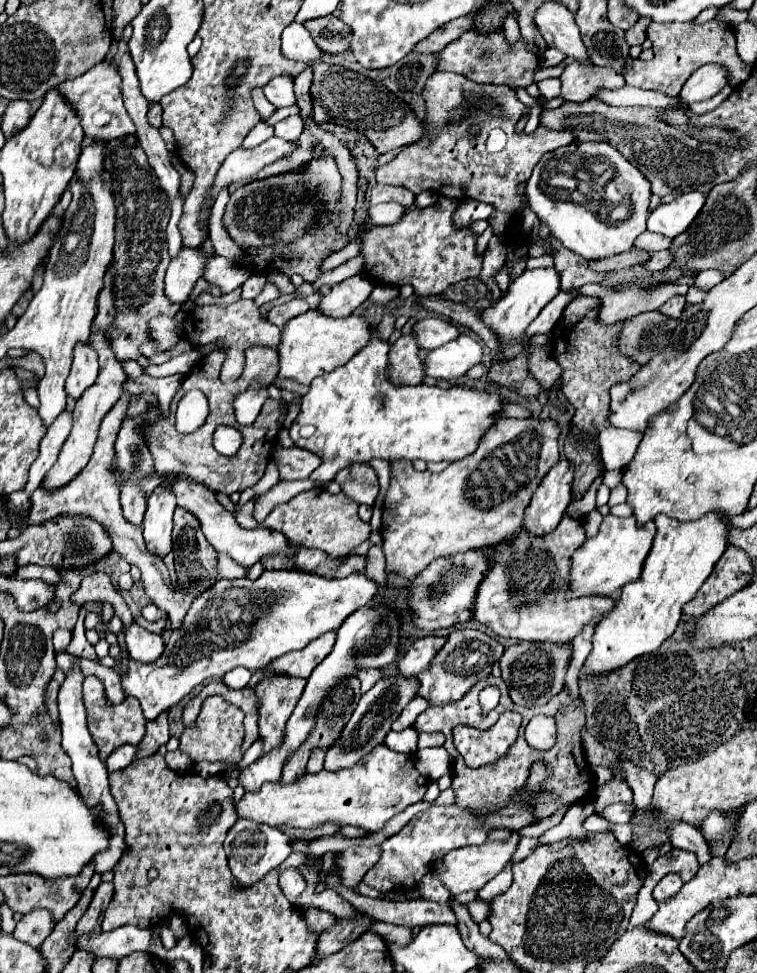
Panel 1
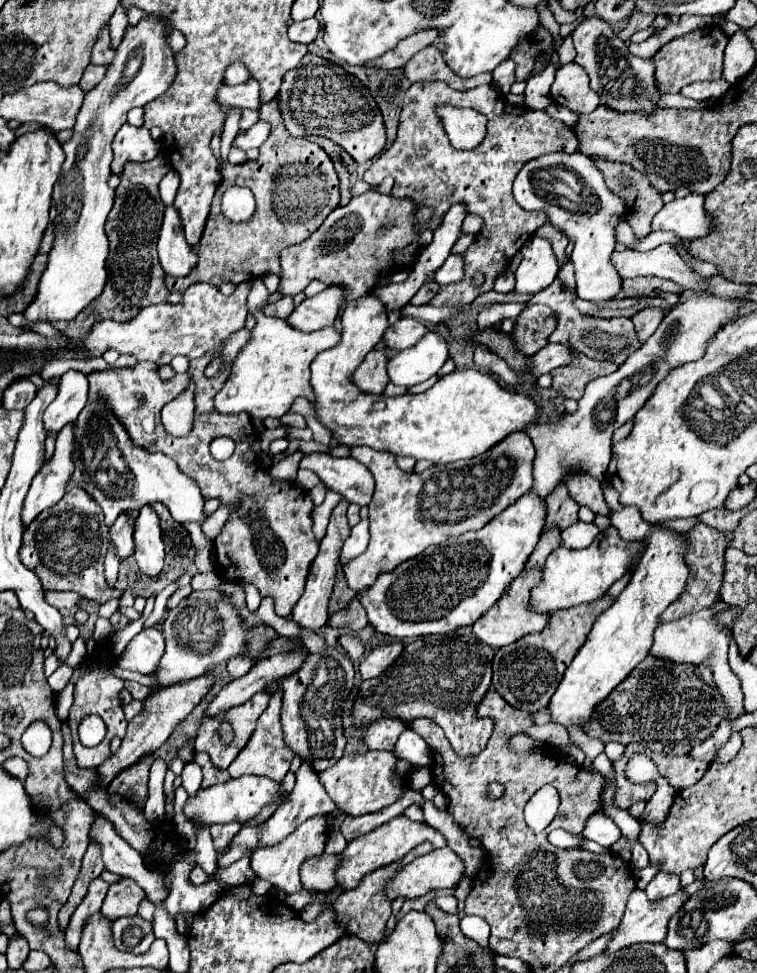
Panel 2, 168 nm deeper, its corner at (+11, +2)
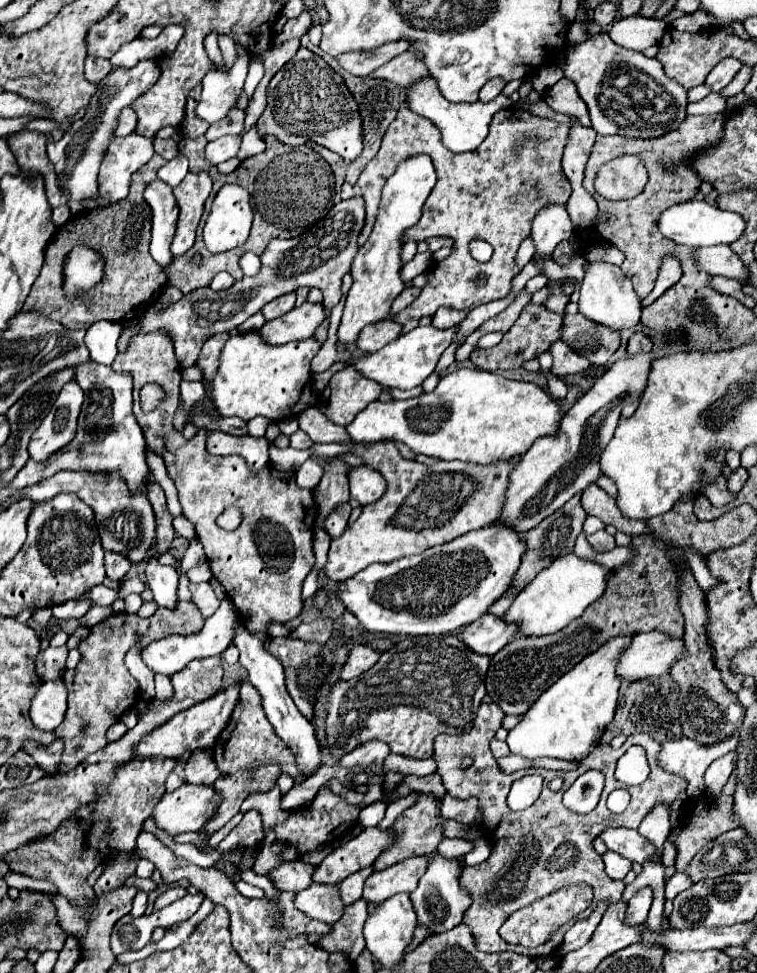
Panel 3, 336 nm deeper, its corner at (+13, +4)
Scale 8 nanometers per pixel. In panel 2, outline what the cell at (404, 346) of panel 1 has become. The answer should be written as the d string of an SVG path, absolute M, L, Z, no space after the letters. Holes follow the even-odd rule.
M373 349L365 361L359 365L359 369L353 375L353 381L357 387L365 393L381 395L389 383L387 375L387 363L389 363L389 351L387 349Z

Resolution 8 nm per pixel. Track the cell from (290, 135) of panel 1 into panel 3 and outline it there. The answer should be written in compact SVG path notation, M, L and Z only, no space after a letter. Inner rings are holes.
M225 135L213 143L207 143L205 147L205 159L211 163L211 165L219 165L231 157L237 155L239 151L239 143L241 143L241 137L237 135Z

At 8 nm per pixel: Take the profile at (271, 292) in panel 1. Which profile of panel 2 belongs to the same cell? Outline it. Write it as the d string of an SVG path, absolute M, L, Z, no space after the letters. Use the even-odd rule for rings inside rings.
M261 279L251 281L251 291L247 297L249 313L255 317L257 325L251 331L251 341L239 351L237 359L231 363L231 375L223 389L215 395L215 409L219 413L231 415L247 411L255 419L265 417L283 417L295 397L307 397L313 401L313 393L309 393L309 365L313 359L335 347L341 341L341 333L331 325L319 331L299 331L293 325L289 325L285 319L279 317L267 317L263 313L262 300L267 300L270 292Z

